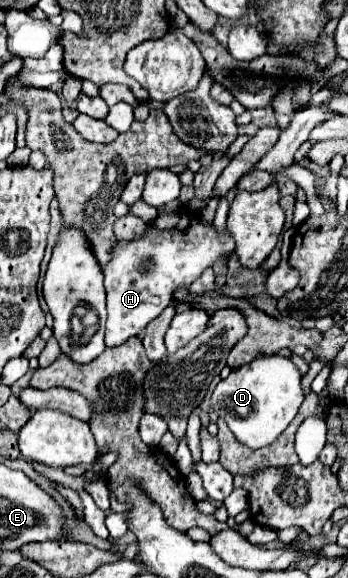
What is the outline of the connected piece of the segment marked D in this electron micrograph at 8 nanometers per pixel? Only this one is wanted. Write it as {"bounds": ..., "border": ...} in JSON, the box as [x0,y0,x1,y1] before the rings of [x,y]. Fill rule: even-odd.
{"bounds":[211,356,305,448],"border":[[[259,356],[251,364],[231,370],[229,378],[219,382],[211,396],[211,410],[227,422],[235,438],[249,448],[269,446],[295,418],[305,392],[301,390],[301,374],[291,358]]]}

